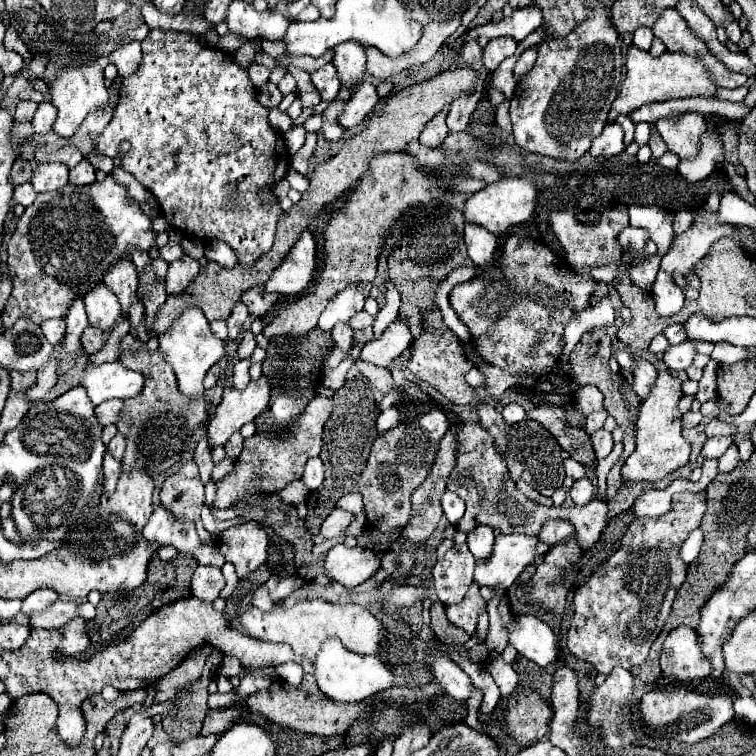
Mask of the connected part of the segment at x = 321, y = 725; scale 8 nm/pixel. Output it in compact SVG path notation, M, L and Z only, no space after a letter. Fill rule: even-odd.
M304 674L304 680L298 688L286 684L282 678L276 678L268 690L248 696L248 708L252 712L266 716L274 724L280 724L280 726L292 728L292 730L300 730L300 732L318 734L318 736L334 736L334 734L346 732L354 724L354 720L360 718L360 714L364 712L364 708L360 704L342 704L342 702L316 700L316 698L310 700L310 698L306 698L306 694L314 694L314 696L320 694L314 676Z

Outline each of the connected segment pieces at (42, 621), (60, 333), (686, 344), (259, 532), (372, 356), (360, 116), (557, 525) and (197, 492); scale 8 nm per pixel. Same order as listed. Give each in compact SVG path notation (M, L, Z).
M56 600L54 604L50 604L44 612L34 612L30 616L30 626L32 628L58 628L64 626L68 620L76 618L76 604L74 602L62 602Z
M58 318L58 320L44 320L44 322L40 324L40 328L42 328L46 340L48 340L52 346L56 346L56 344L60 344L62 338L64 338L64 328L66 328L66 324L64 324L64 320L60 320L60 318Z
M684 340L684 342L676 344L676 346L670 346L664 352L662 360L664 360L664 364L666 364L666 368L670 372L682 372L692 364L694 356L696 356L696 342Z
M256 522L240 524L220 534L218 550L226 558L226 562L232 562L236 566L238 578L246 578L266 560L268 536Z
M394 320L382 336L374 338L372 342L364 344L360 352L362 362L370 362L374 366L388 366L396 356L400 356L412 344L410 328L404 320Z
M364 80L362 84L358 84L354 90L352 90L352 96L350 100L346 102L344 110L340 112L340 118L338 118L338 124L342 128L354 128L358 126L370 112L372 108L376 106L378 102L378 94L376 94L376 88L370 80Z
M548 520L542 530L540 530L540 540L546 542L550 548L566 542L570 536L574 534L574 528L572 524L568 524L566 520Z
M188 460L176 474L172 474L162 484L160 502L172 514L180 514L192 522L200 520L200 510L204 504L204 486L194 460Z

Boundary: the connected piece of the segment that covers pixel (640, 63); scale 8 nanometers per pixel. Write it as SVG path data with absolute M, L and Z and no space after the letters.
M630 46L626 54L626 80L622 84L620 96L614 100L614 106L608 114L608 122L614 122L620 114L630 114L632 110L650 104L650 102L664 102L672 98L688 98L688 96L716 96L716 84L704 68L704 62L700 56L692 54L676 54L676 52L664 52L660 58L652 58L648 52Z

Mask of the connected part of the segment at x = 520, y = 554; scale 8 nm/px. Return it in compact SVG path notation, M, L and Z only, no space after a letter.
M498 534L492 554L488 560L476 562L474 582L478 586L488 586L498 592L504 592L512 586L518 574L534 562L538 538L524 534Z

